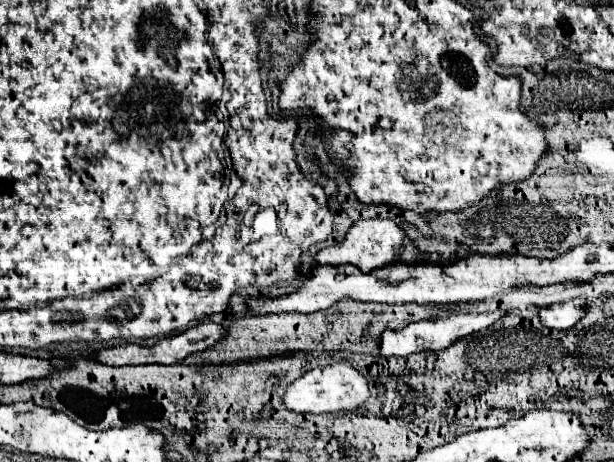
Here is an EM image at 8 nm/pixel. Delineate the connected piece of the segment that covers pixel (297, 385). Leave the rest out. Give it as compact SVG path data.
M334 362L330 366L318 366L314 370L308 370L304 376L294 380L286 388L284 402L290 410L294 412L310 412L310 414L338 414L342 412L352 412L360 408L366 400L370 398L368 390L368 380L352 368L348 362Z

